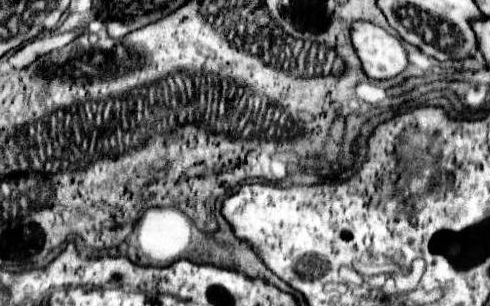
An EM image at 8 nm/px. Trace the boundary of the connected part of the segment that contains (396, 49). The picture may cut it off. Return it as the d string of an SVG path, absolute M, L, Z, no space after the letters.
M369 21L351 23L351 45L355 45L363 73L371 79L391 79L409 63L403 43Z

